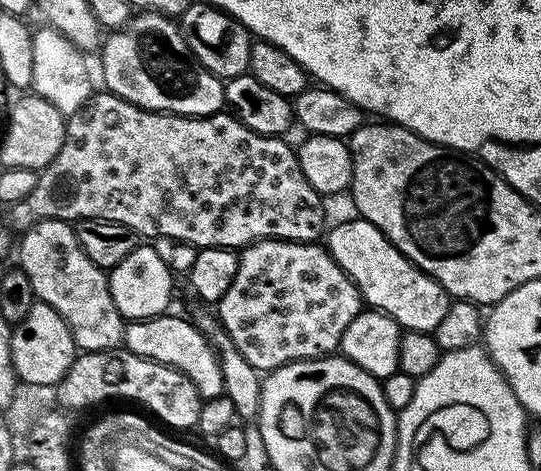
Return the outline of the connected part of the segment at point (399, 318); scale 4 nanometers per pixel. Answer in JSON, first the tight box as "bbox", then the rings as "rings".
{"bbox":[325,218,451,333],"rings":[[[361,218],[353,219],[336,225],[331,230],[330,237],[329,232],[325,237],[325,247],[329,248],[334,261],[344,270],[344,274],[348,274],[348,278],[352,278],[363,301],[373,311],[388,314],[403,330],[433,333],[434,328],[440,326],[440,318],[444,318],[444,314],[450,308],[451,297],[447,296],[446,291],[426,272],[421,272],[403,252],[396,250],[389,238],[380,230],[376,230],[376,226],[372,226],[372,222]]]}

